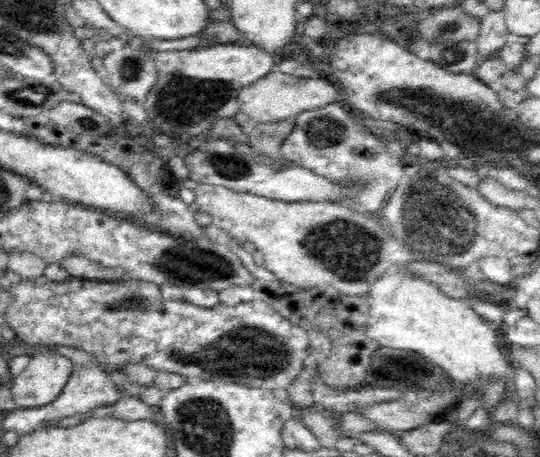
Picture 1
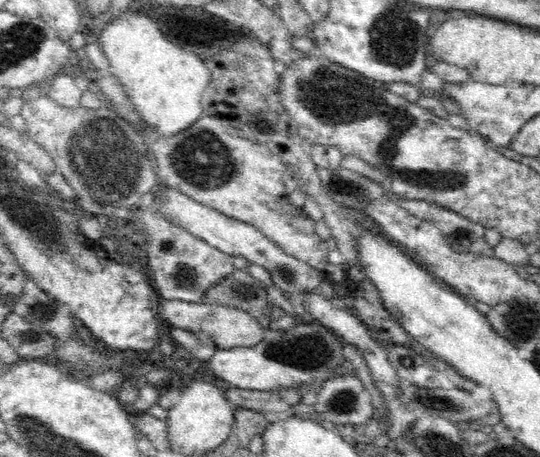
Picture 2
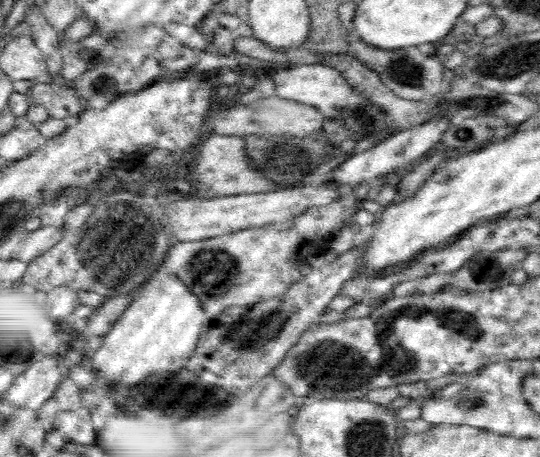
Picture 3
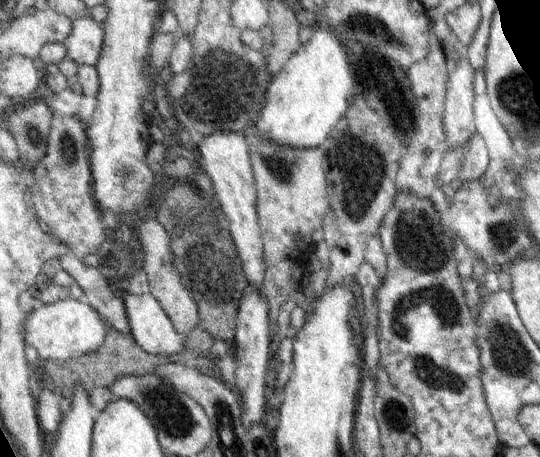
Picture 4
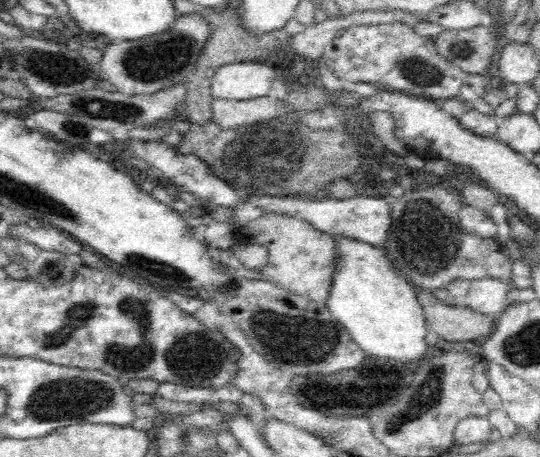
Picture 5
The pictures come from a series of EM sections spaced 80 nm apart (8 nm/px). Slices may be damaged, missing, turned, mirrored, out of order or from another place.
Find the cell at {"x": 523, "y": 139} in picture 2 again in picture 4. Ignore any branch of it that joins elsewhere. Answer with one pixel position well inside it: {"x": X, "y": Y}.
{"x": 539, "y": 422}

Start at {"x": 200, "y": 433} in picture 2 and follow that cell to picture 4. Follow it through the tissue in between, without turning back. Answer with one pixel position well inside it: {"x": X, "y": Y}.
{"x": 63, "y": 329}

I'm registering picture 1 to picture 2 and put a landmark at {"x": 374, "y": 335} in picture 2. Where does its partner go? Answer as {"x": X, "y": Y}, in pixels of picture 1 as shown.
{"x": 130, "y": 137}

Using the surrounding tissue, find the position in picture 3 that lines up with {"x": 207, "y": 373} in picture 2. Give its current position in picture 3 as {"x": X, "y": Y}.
{"x": 277, "y": 71}

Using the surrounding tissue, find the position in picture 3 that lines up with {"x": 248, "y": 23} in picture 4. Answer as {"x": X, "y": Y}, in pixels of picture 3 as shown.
{"x": 67, "y": 294}

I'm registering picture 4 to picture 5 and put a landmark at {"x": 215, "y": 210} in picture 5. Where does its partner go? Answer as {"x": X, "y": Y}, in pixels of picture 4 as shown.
{"x": 275, "y": 292}

